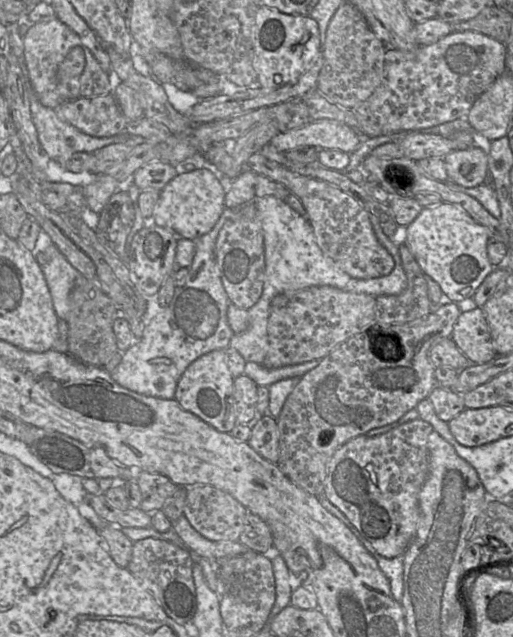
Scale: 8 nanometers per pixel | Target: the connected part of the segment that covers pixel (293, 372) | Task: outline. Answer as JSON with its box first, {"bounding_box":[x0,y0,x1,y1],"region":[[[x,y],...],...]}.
{"bounding_box":[244,360,320,387],"region":[[[320,360],[290,365],[282,368],[267,369],[255,362],[246,362],[244,375],[250,377],[258,386],[268,387],[271,384],[287,378],[301,378],[307,372],[315,368]]]}

